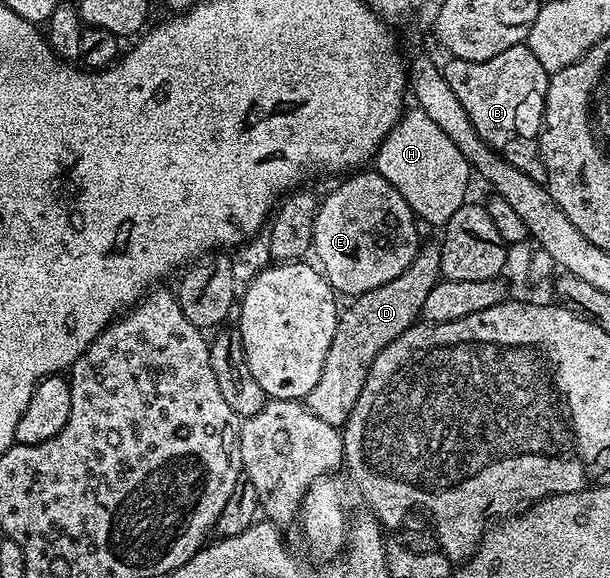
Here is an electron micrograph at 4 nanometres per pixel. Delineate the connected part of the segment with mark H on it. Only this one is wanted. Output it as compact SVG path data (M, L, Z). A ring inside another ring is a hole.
M418 109L408 110L403 118L385 137L385 141L375 152L374 170L379 172L409 205L416 220L445 225L457 209L465 206L467 186L473 180L473 172L461 149L441 133L438 125L433 125L430 117Z

